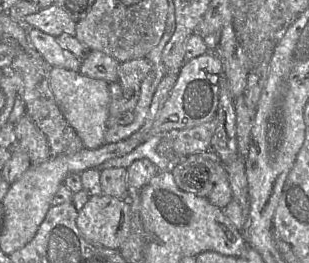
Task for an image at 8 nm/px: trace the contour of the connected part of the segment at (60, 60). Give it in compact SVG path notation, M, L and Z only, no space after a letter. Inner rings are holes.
M28 28L28 38L36 51L51 65L79 72L81 63L74 54L61 47L57 39L36 28Z

